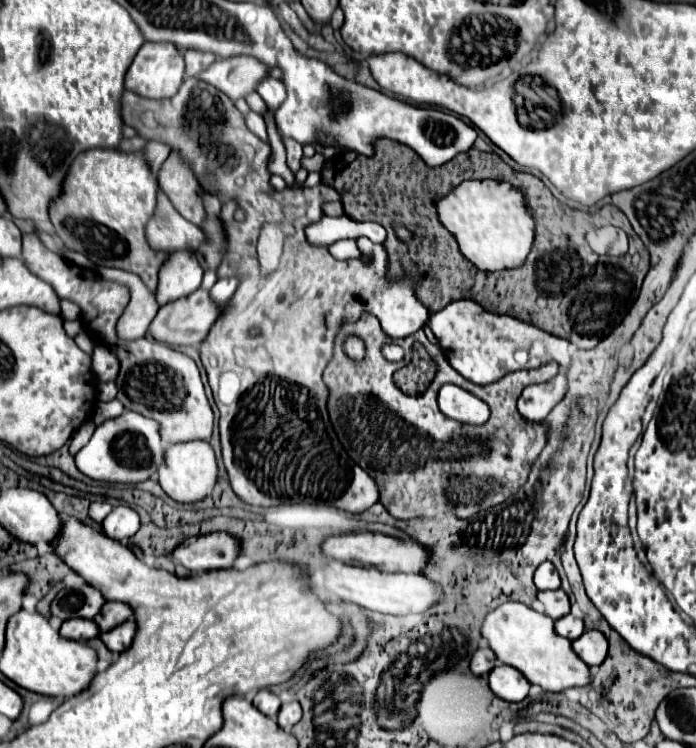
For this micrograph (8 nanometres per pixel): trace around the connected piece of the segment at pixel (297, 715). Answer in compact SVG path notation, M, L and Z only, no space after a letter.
M293 700L293 702L289 702L289 704L283 704L281 706L281 710L279 710L279 726L285 730L285 732L289 732L299 720L301 720L301 706L299 706L299 702L297 700Z

